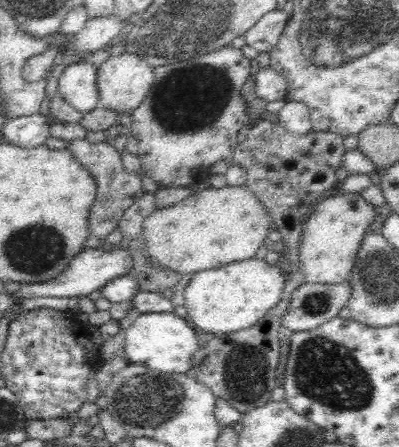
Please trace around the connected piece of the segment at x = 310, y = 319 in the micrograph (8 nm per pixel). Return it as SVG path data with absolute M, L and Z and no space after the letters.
M350 279L333 284L323 283L303 283L299 285L289 296L289 306L287 312L282 316L281 324L295 332L302 330L313 330L316 326L321 326L324 322L336 317L343 306L346 306L351 296Z

